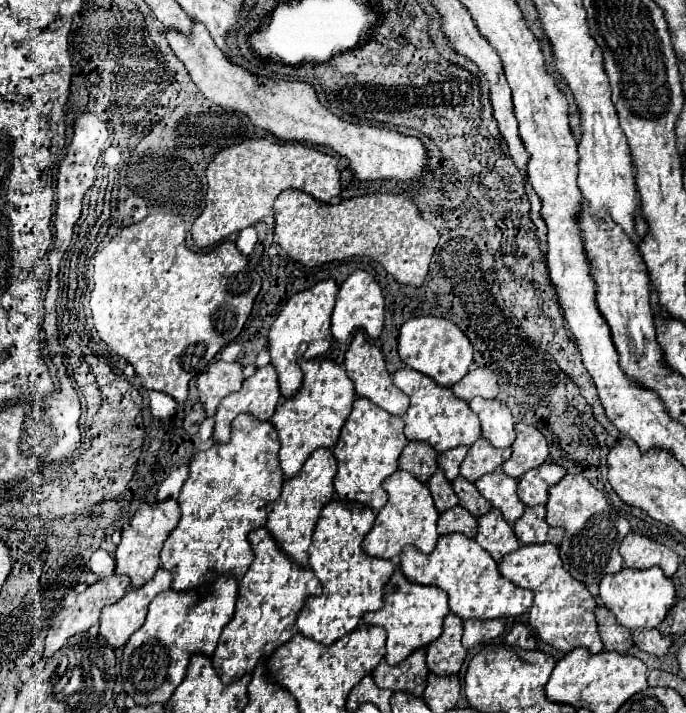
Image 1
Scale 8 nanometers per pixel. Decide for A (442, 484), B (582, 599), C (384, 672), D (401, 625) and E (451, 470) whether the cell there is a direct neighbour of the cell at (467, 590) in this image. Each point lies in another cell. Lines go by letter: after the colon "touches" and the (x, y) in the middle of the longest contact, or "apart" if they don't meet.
A: apart
B: touches (519, 586)
C: apart
D: touches (425, 584)
E: apart

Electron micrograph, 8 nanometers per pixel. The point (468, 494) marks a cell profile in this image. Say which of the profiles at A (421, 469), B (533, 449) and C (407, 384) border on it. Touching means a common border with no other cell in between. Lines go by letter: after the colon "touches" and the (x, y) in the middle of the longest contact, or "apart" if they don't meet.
A: apart
B: apart
C: apart

